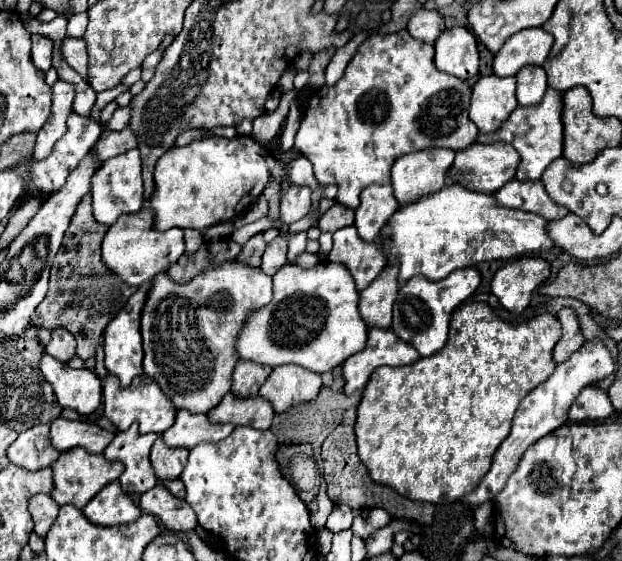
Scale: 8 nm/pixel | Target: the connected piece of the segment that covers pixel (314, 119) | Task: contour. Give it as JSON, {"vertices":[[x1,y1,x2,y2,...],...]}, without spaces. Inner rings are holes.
{"vertices":[[406,29,392,35,370,35,358,47,342,79,332,87,318,89,312,95,302,117,302,125,296,133,294,149,312,161,314,177,320,185,338,185,338,201,350,209,356,209,362,189,376,183,390,183,390,169,400,155,428,147,462,151,472,145,478,129,468,117,468,105,468,83,436,69,434,45,416,41]]}

